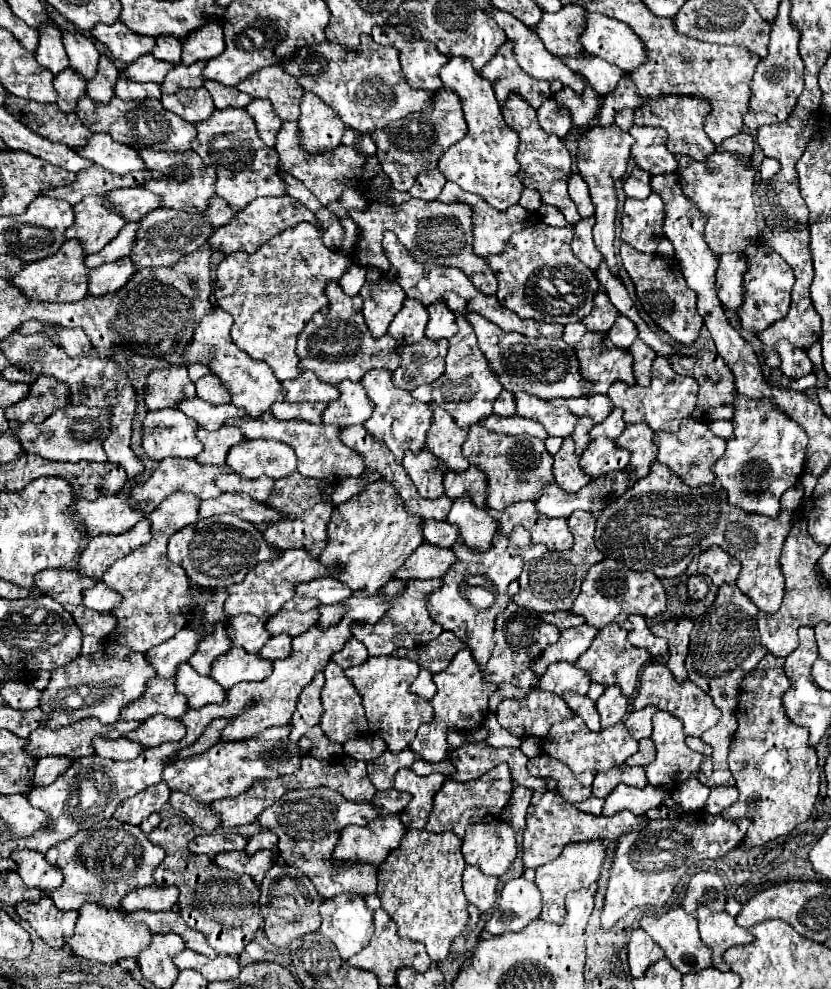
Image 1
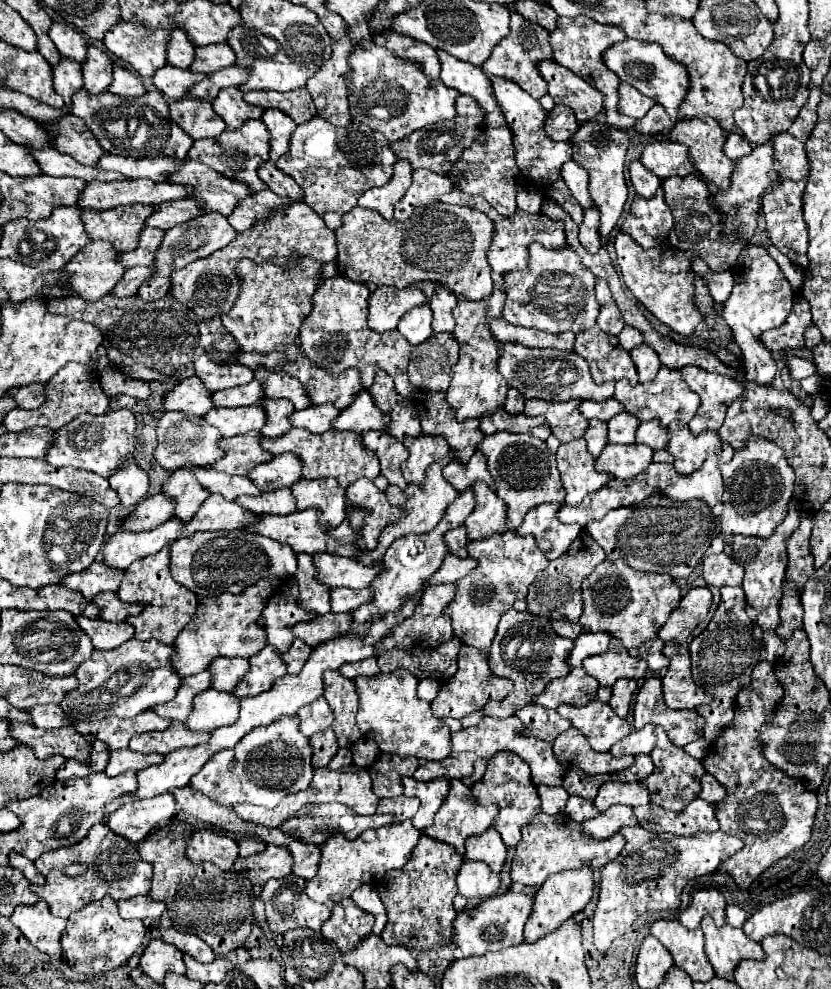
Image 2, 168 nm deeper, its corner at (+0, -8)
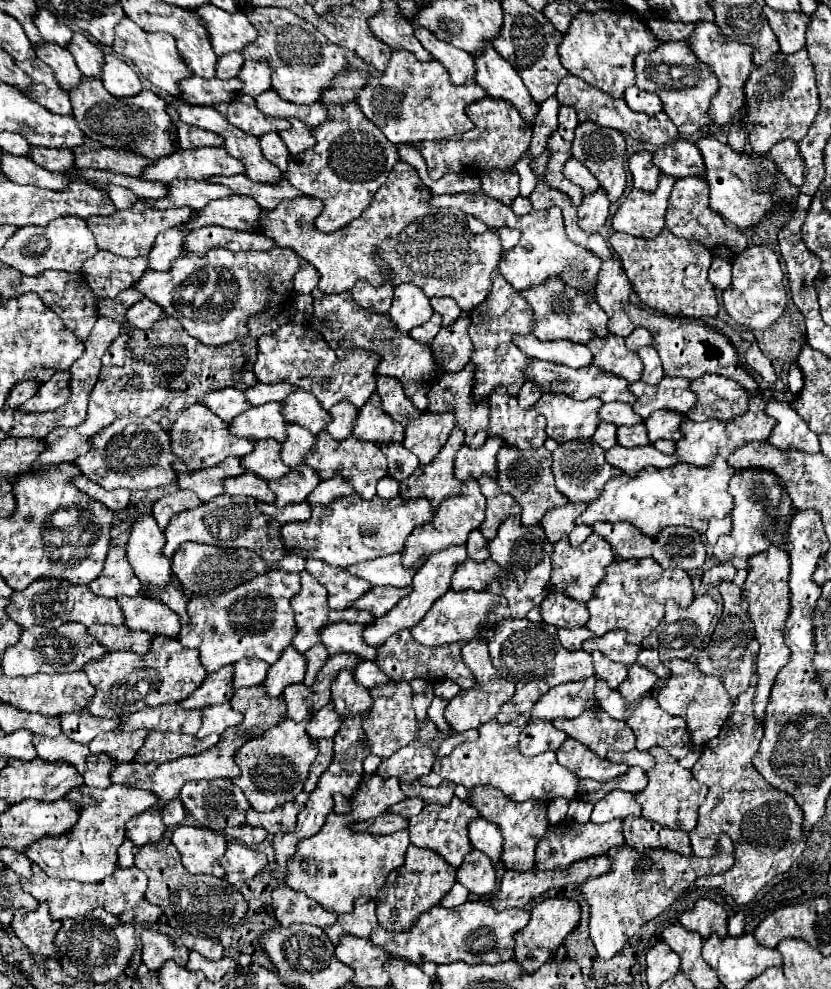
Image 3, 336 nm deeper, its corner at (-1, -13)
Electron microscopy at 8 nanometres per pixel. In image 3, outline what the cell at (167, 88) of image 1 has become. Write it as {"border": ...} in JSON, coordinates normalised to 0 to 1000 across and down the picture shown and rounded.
{"border":[[[295,62],[288,80],[292,80],[292,94],[309,98],[326,90],[326,68],[321,62]]]}

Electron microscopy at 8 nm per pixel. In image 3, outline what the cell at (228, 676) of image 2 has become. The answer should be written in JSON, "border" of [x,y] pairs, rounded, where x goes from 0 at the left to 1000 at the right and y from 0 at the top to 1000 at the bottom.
{"border":[[[292,666],[292,668],[285,668],[280,674],[283,674],[283,697],[314,693],[324,676],[324,672],[312,666]]]}

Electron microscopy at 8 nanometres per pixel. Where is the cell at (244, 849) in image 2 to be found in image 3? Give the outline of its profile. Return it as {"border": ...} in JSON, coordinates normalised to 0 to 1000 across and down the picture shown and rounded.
{"border":[[[276,852],[271,865],[264,869],[264,875],[271,879],[273,893],[283,895],[290,889],[304,889],[321,877],[321,867],[302,856]]]}

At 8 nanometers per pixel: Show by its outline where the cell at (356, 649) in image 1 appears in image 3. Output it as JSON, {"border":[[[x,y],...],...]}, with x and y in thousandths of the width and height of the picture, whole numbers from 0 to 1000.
{"border":[[[434,668],[427,676],[427,685],[442,697],[446,697],[451,693],[463,693],[471,689],[466,683],[461,683],[461,678],[454,674],[451,668]]]}

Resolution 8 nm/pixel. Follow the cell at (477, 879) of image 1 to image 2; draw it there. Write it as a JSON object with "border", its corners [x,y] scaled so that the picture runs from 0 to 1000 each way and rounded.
{"border":[[[558,870],[549,886],[549,892],[551,892],[551,904],[556,904],[568,912],[580,912],[594,906],[602,898],[602,886],[594,886],[594,882],[585,878],[585,874],[568,870]]]}

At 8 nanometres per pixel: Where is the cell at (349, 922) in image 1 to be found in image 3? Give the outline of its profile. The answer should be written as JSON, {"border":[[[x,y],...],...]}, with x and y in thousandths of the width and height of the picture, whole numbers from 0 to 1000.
{"border":[[[432,907],[427,911],[427,917],[422,923],[408,925],[406,933],[398,937],[391,937],[391,945],[398,949],[401,956],[406,956],[408,947],[413,943],[427,945],[427,947],[444,947],[449,935],[454,935],[451,927],[451,911],[444,907]]]}

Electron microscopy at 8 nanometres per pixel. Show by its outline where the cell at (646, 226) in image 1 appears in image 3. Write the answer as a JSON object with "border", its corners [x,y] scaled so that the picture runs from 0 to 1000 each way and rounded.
{"border":[[[793,177],[793,189],[786,195],[771,191],[759,191],[759,195],[747,203],[738,217],[738,232],[757,236],[762,240],[783,242],[793,232],[800,230],[800,211],[812,179]]]}

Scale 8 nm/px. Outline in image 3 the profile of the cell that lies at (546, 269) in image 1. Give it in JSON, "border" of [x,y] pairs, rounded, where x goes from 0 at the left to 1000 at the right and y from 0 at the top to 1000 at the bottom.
{"border":[[[658,284],[658,288],[649,288],[649,292],[634,292],[627,296],[634,306],[639,306],[644,314],[644,333],[641,339],[651,345],[665,343],[685,343],[690,347],[709,347],[716,341],[730,341],[730,319],[728,314],[709,300],[692,296],[692,292],[682,292],[682,288],[673,288],[673,284]]]}

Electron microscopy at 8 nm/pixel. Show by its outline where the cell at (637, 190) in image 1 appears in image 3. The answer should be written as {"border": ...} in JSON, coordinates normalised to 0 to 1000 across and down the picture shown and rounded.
{"border":[[[767,153],[757,159],[757,171],[762,175],[762,189],[774,193],[788,193],[793,171],[786,167],[786,155],[783,153]]]}

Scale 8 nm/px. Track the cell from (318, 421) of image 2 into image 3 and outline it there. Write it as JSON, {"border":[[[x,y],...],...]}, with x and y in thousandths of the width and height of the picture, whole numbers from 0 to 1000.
{"border":[[[410,405],[406,407],[403,412],[396,414],[396,420],[401,424],[401,428],[394,432],[394,436],[398,438],[398,442],[403,444],[418,444],[425,440],[425,432],[427,432],[427,426],[430,426],[430,412],[418,407],[418,405]]]}

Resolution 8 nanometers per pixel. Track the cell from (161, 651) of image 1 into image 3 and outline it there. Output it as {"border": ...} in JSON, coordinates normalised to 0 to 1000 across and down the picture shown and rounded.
{"border":[[[326,575],[264,604],[232,604],[225,612],[227,630],[220,632],[213,646],[223,654],[239,656],[249,680],[259,680],[268,672],[295,664],[309,664],[329,672],[357,640],[350,606],[360,596],[360,579]]]}

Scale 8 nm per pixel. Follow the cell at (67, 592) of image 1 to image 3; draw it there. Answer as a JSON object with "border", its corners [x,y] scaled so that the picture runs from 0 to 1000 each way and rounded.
{"border":[[[134,553],[129,559],[124,579],[107,592],[114,602],[122,604],[146,604],[165,602],[170,598],[167,585],[153,567],[153,557],[148,553]]]}

